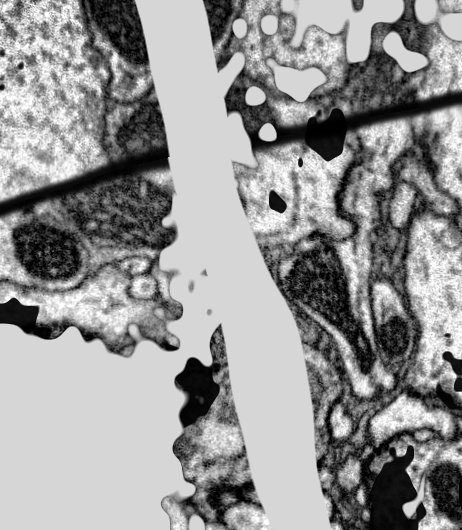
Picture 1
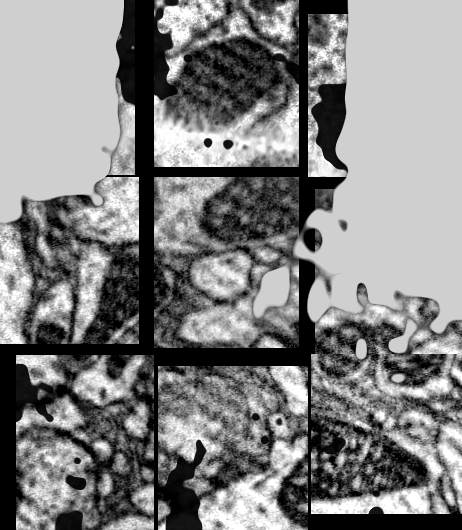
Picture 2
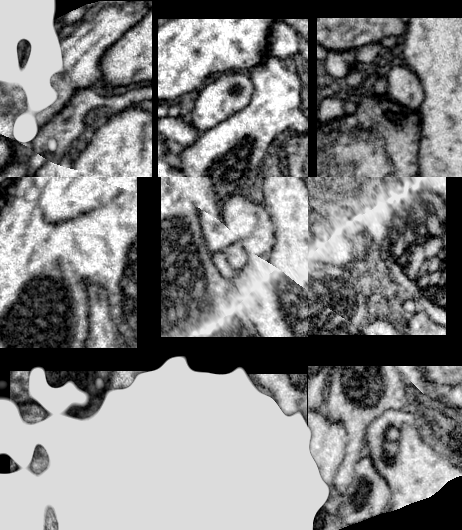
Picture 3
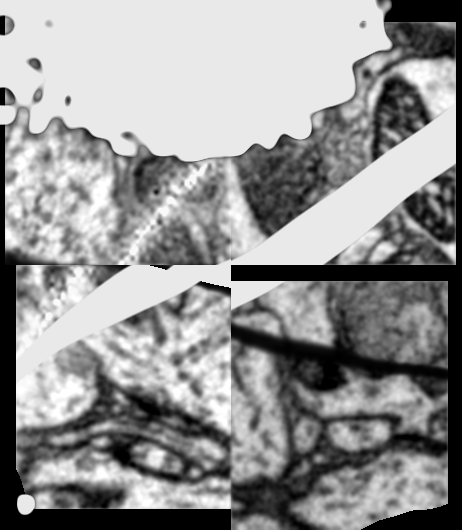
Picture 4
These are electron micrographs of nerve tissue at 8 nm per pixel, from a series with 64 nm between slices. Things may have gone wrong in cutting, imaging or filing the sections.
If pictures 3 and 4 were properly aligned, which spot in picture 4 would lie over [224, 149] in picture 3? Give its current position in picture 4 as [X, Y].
[325, 394]

